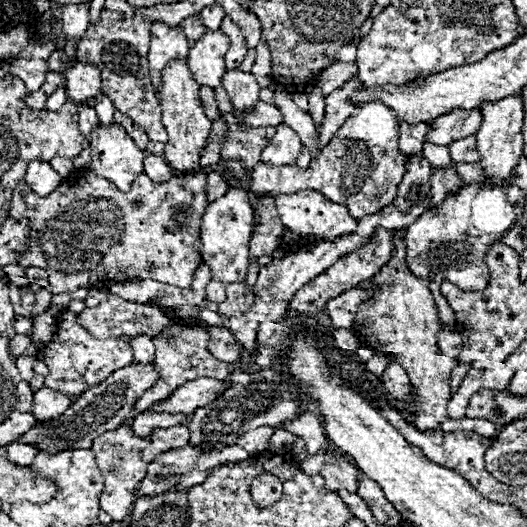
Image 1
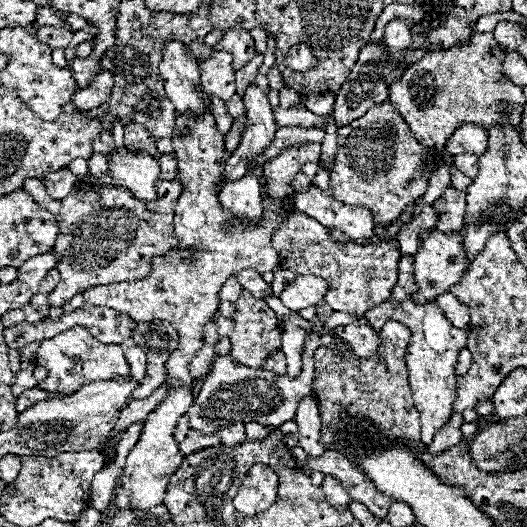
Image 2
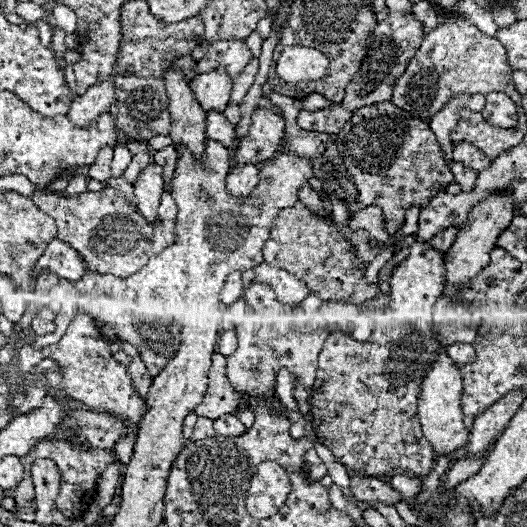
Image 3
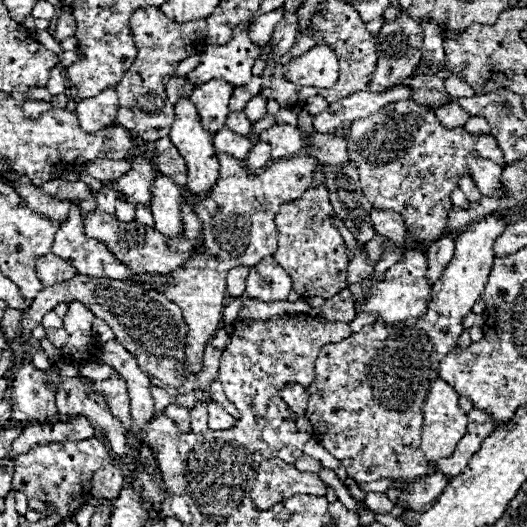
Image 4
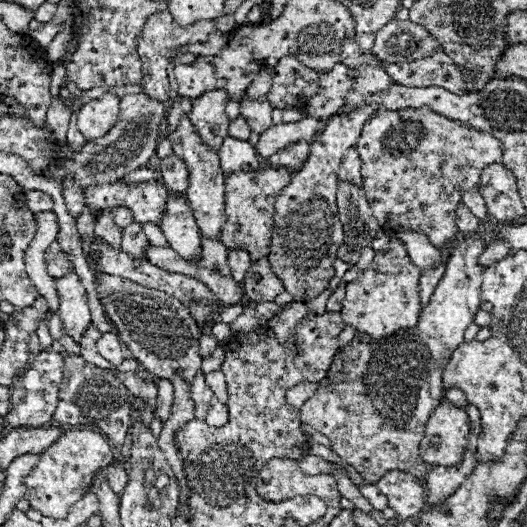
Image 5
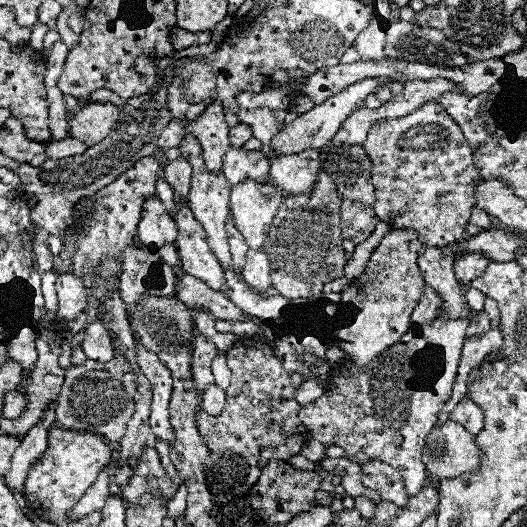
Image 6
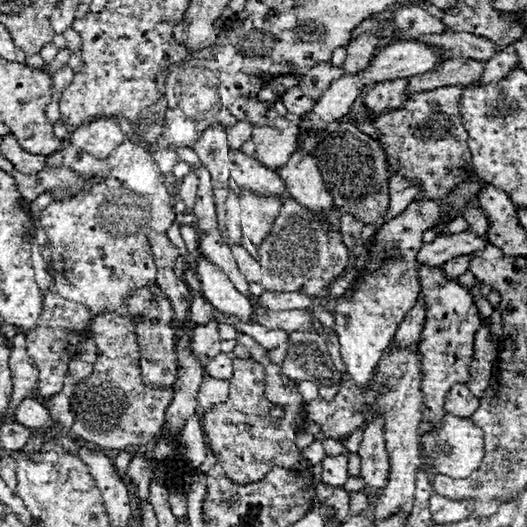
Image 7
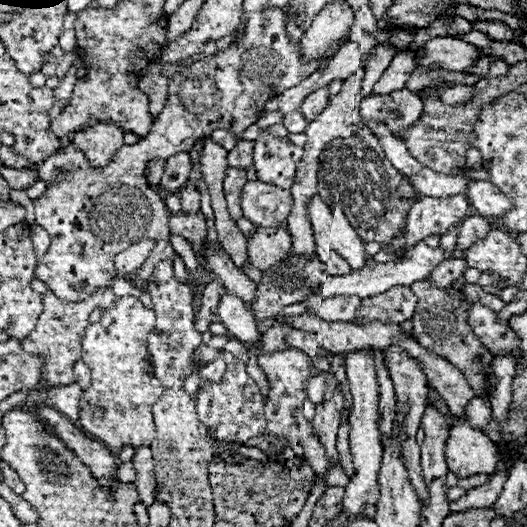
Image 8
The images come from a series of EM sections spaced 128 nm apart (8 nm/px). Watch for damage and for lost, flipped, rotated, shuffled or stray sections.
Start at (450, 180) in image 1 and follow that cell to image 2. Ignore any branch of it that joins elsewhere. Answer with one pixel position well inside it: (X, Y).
(451, 209)

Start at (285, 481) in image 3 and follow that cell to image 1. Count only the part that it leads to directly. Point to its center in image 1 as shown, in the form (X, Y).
(266, 489)

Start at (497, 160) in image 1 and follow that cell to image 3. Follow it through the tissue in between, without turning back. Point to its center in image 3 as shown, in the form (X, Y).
(487, 220)

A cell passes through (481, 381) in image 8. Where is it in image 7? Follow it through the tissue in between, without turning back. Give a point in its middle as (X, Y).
(453, 319)

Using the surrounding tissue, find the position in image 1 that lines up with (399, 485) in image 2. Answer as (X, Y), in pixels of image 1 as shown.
(407, 487)

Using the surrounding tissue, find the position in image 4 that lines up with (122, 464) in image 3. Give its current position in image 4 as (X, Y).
(118, 464)

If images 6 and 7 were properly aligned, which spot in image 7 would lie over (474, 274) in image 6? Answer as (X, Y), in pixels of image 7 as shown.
(472, 265)

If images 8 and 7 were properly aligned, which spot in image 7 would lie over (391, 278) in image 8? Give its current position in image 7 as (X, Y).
(388, 277)

